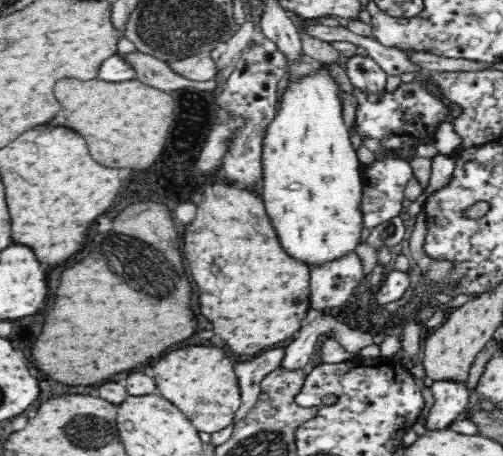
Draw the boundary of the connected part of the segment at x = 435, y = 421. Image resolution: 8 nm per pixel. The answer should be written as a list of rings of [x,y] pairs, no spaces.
[[[435,380],[430,388],[435,401],[423,423],[429,430],[450,428],[467,406],[470,394],[466,383],[458,380]]]

